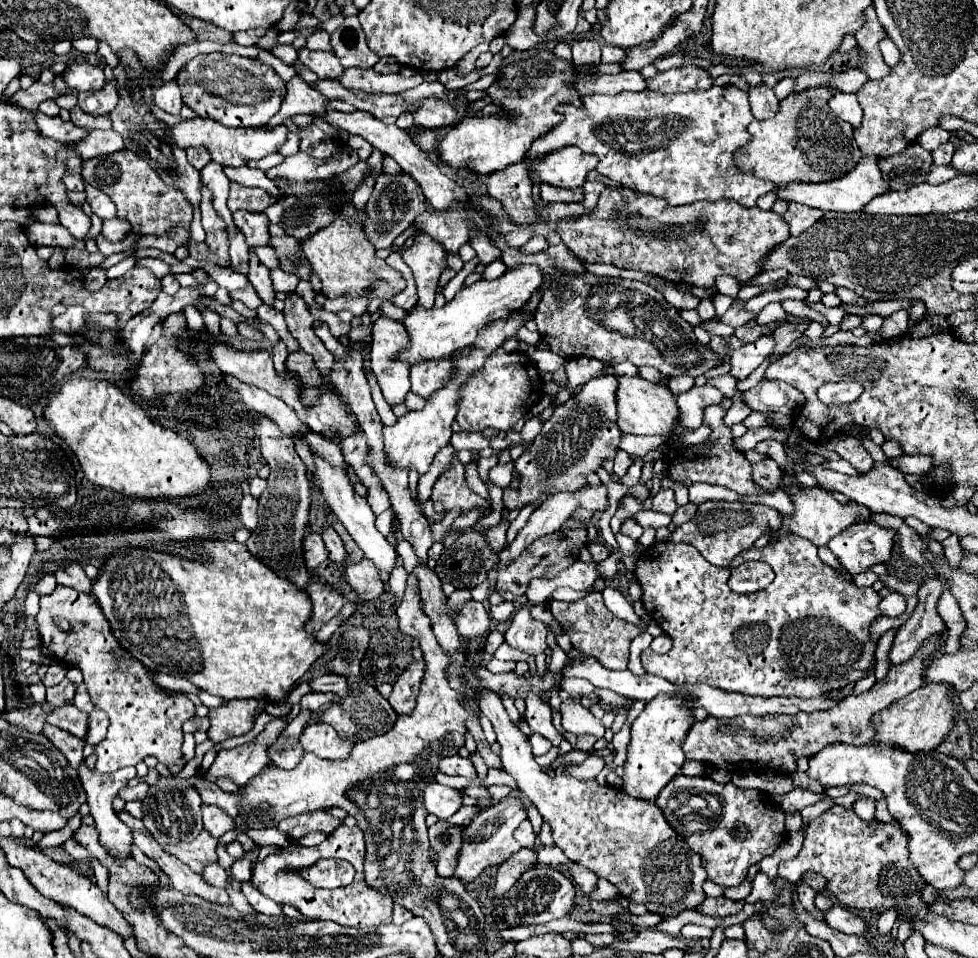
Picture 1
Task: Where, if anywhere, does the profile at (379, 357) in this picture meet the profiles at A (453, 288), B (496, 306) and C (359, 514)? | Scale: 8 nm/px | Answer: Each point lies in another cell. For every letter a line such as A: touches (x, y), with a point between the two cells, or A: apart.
A: apart
B: touches (406, 347)
C: apart

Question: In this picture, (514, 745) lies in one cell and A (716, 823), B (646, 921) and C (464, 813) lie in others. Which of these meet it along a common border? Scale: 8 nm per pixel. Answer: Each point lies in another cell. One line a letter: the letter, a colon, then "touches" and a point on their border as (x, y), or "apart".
A: touches (667, 821)
B: touches (656, 914)
C: apart

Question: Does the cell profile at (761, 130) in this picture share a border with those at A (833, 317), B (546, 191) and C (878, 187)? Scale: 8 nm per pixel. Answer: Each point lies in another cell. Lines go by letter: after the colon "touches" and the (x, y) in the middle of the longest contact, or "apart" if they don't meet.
A: apart
B: apart
C: touches (821, 181)

